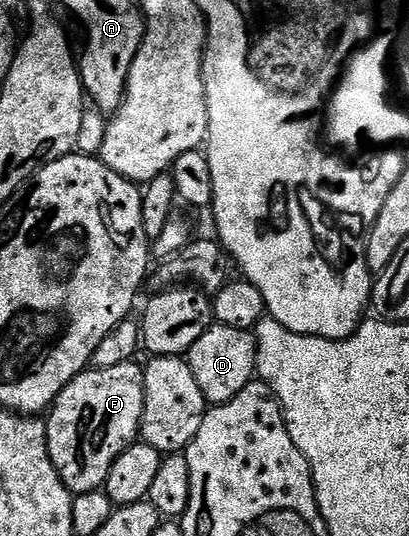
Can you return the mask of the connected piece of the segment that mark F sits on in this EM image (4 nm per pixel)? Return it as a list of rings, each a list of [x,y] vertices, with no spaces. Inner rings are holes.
[[[132,361],[102,370],[86,368],[53,401],[45,422],[49,459],[70,494],[100,491],[111,464],[138,441],[145,407],[145,372],[137,365]]]

